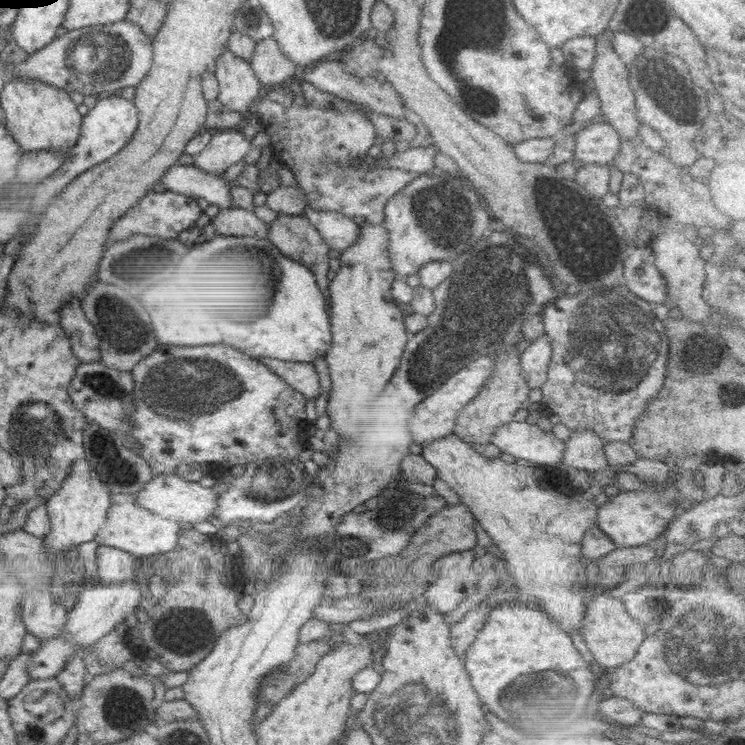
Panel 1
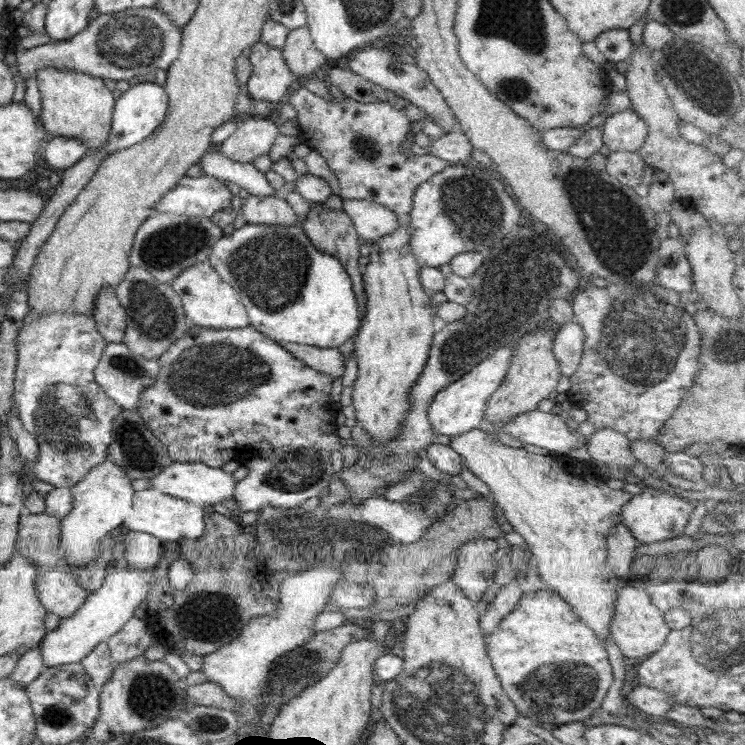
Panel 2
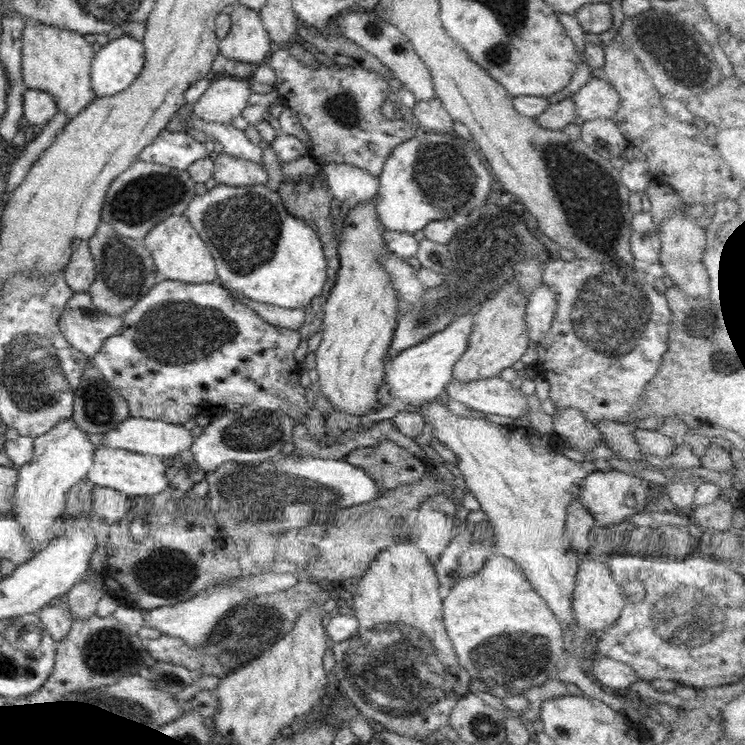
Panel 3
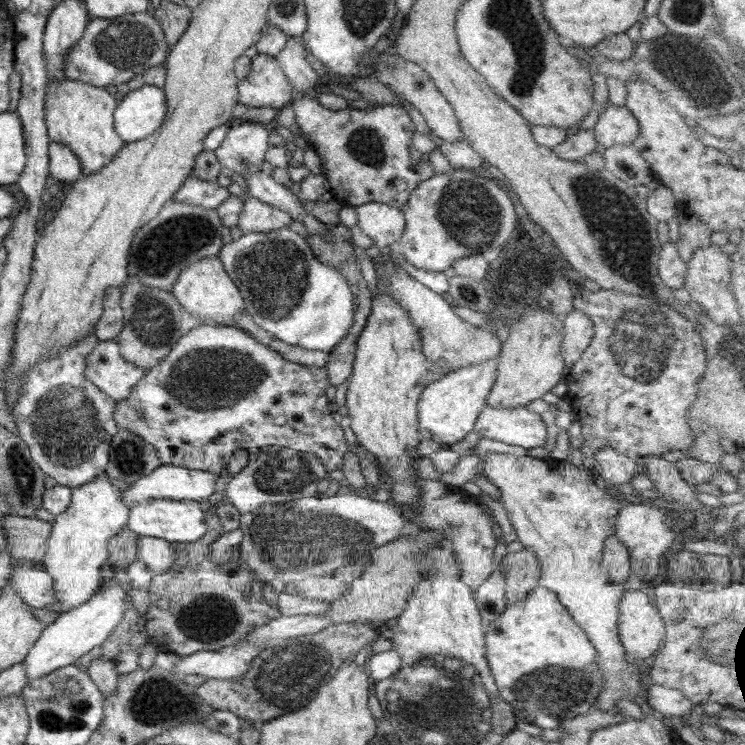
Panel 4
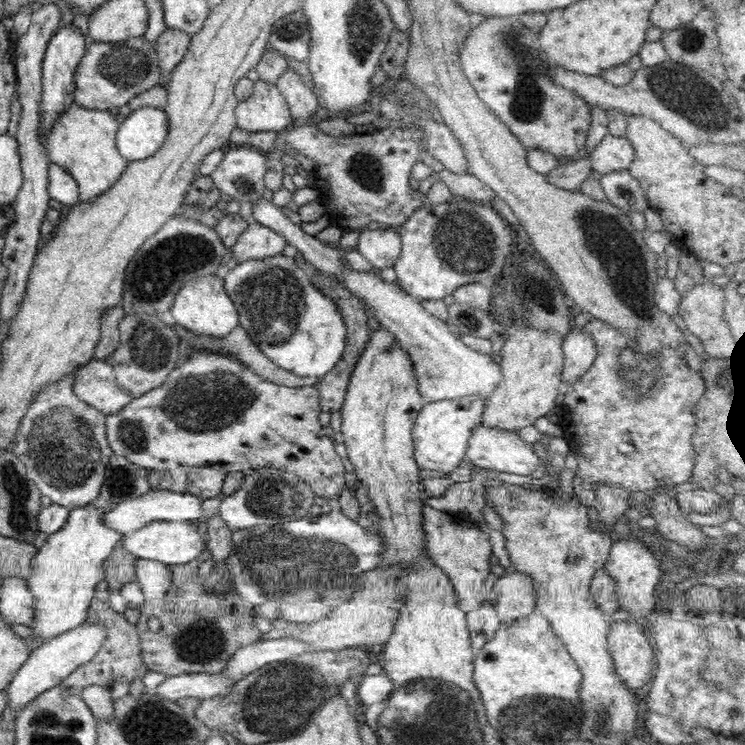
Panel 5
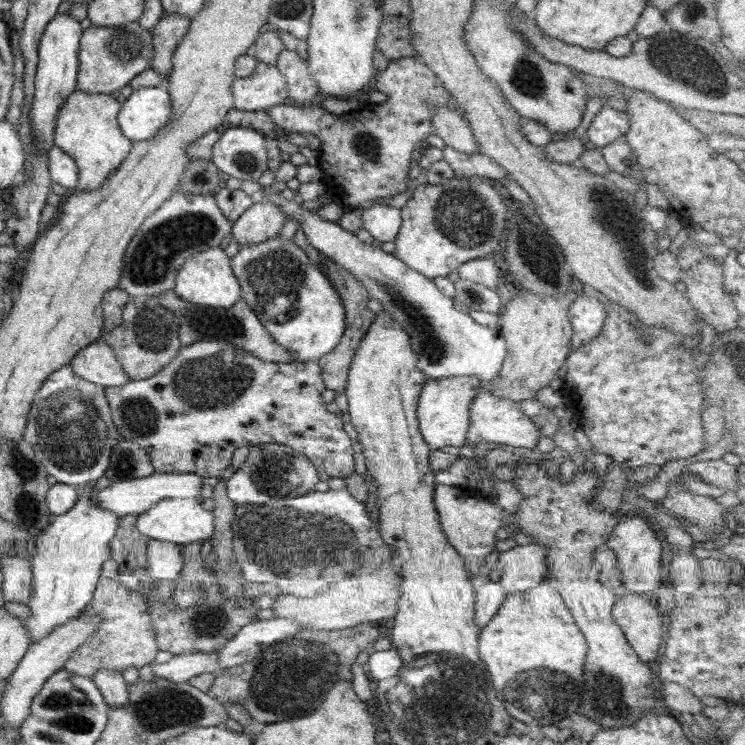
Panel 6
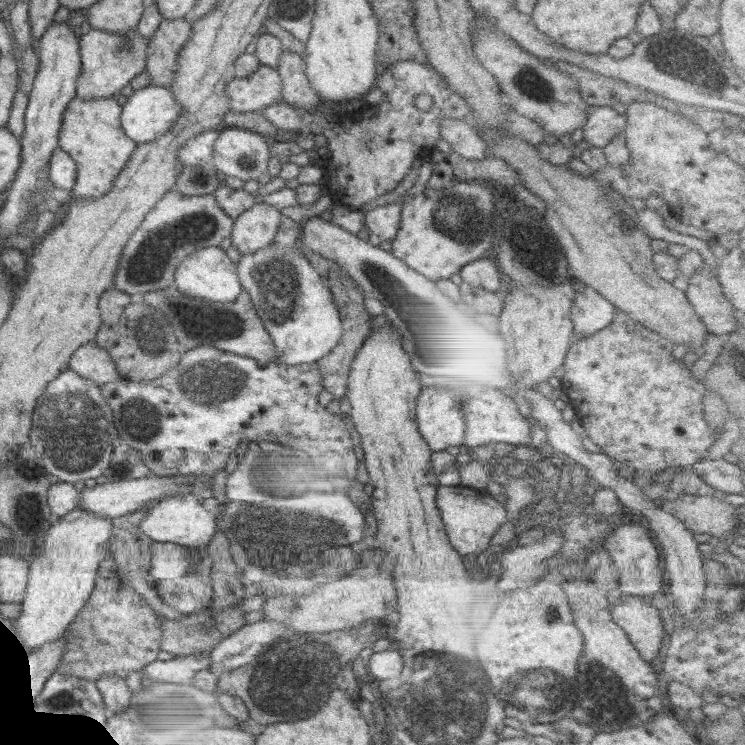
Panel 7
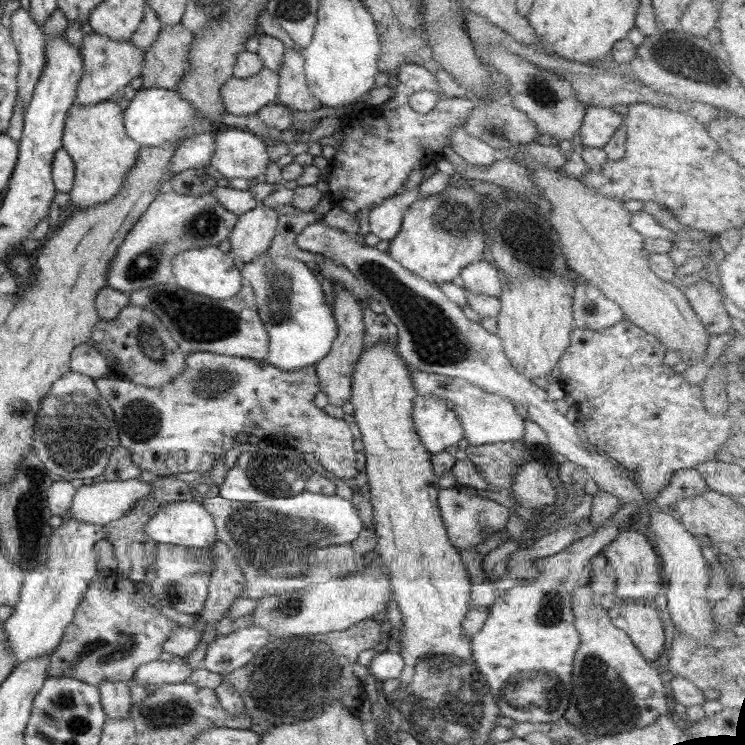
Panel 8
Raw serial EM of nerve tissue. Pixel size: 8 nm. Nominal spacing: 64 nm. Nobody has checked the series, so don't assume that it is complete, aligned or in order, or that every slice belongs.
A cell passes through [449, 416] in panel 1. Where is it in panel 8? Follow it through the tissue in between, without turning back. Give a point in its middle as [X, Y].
[437, 427]

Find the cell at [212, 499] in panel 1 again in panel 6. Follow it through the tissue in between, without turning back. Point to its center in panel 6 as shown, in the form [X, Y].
[128, 498]

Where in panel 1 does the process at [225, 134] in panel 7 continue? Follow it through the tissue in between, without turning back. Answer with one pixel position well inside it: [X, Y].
[226, 149]

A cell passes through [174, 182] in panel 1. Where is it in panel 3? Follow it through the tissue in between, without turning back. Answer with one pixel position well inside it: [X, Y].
[233, 141]

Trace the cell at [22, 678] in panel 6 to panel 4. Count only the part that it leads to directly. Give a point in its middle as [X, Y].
[76, 632]

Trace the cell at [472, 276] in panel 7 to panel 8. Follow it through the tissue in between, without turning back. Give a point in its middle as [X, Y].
[480, 278]

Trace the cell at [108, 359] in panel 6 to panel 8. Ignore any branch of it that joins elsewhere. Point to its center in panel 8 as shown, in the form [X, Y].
[85, 359]

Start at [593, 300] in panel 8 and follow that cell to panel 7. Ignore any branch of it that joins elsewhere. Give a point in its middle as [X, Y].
[590, 312]

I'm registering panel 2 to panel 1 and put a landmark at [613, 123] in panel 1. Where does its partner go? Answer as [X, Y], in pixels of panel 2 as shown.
[645, 114]

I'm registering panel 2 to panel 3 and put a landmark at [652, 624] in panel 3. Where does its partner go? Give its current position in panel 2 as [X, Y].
[696, 650]

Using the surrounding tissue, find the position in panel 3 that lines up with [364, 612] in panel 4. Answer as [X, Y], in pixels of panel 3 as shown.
[322, 573]

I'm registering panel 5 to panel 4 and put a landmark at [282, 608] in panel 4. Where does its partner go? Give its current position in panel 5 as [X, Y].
[274, 631]

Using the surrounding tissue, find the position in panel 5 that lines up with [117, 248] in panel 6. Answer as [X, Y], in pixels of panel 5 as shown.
[115, 268]

